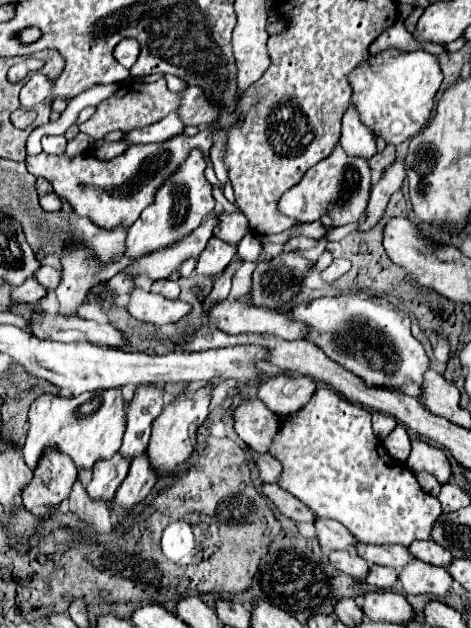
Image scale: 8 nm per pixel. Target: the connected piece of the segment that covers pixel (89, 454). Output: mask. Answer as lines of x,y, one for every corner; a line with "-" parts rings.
121,388
95,390
95,392
85,392
81,396
71,396
71,398
43,394
31,404
29,424
31,428
21,448
29,468
35,468
39,456
43,454
43,448
49,442
55,442
61,452
69,454
79,470
93,468
97,460
111,458
121,448
125,426
127,426
125,400
121,394

